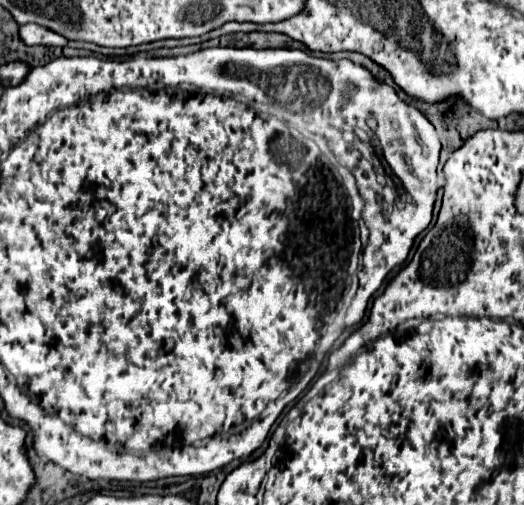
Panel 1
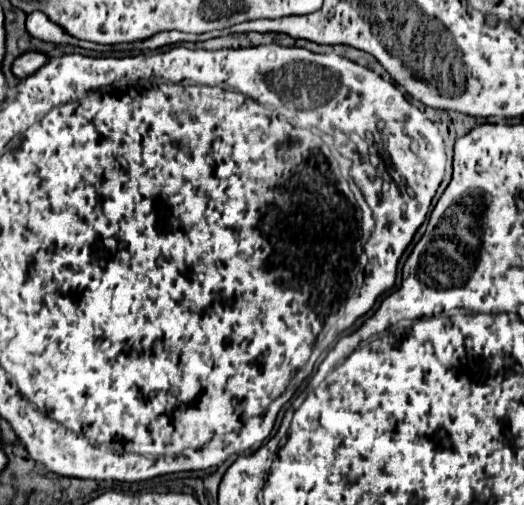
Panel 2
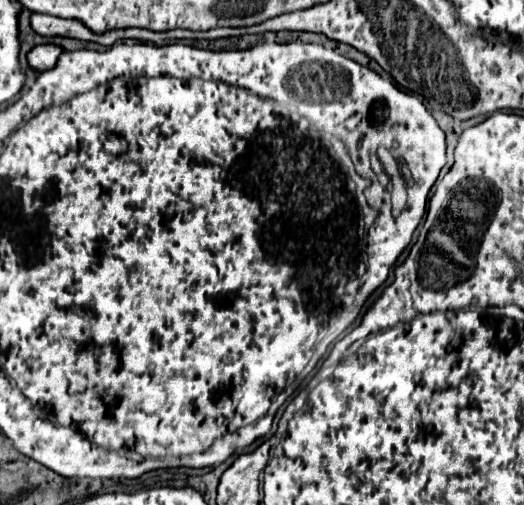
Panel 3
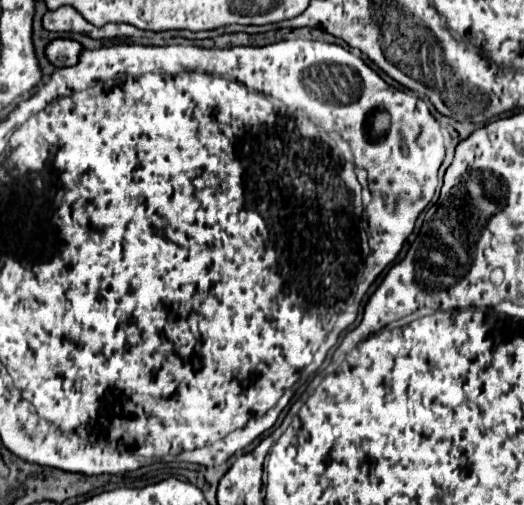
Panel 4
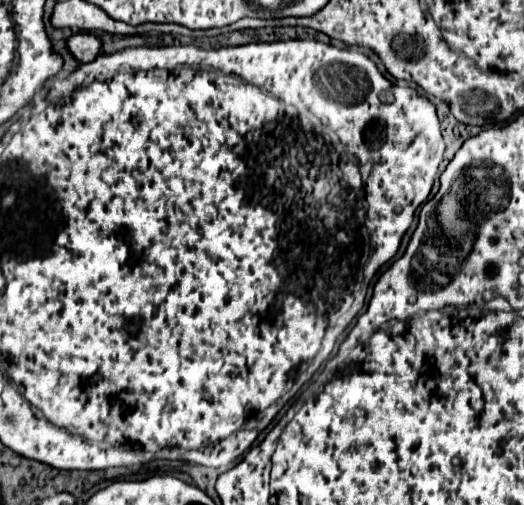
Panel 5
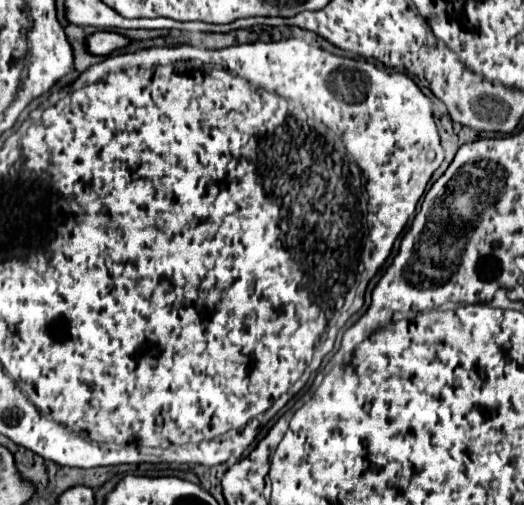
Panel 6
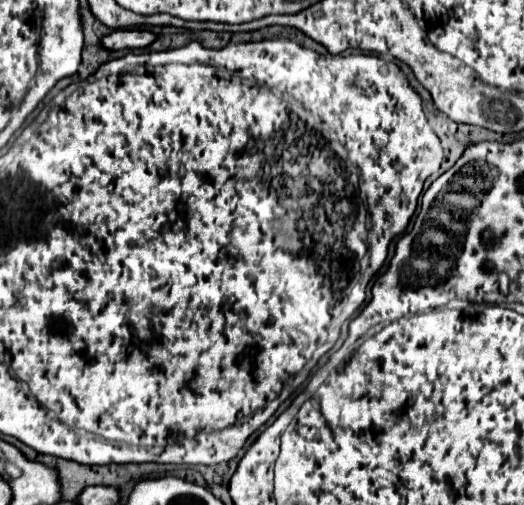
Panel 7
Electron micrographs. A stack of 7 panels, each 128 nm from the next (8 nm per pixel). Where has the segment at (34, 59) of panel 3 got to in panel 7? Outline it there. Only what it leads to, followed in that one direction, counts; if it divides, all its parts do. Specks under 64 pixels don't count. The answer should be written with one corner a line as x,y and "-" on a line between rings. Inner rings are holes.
116,30
104,36
100,42
106,50
134,50
148,46
156,36
146,30

